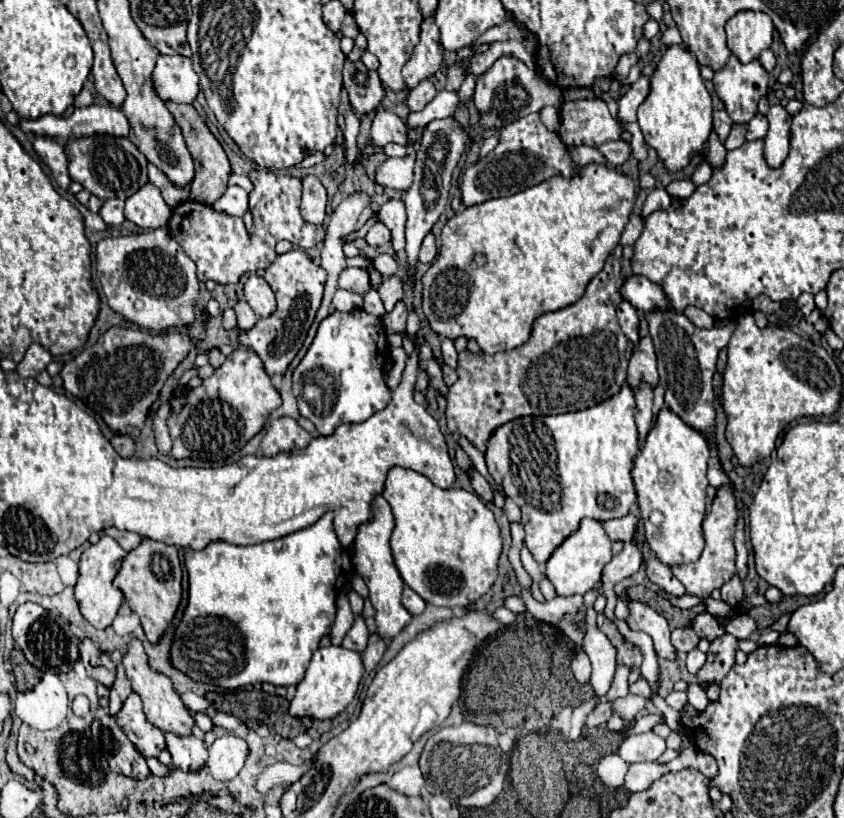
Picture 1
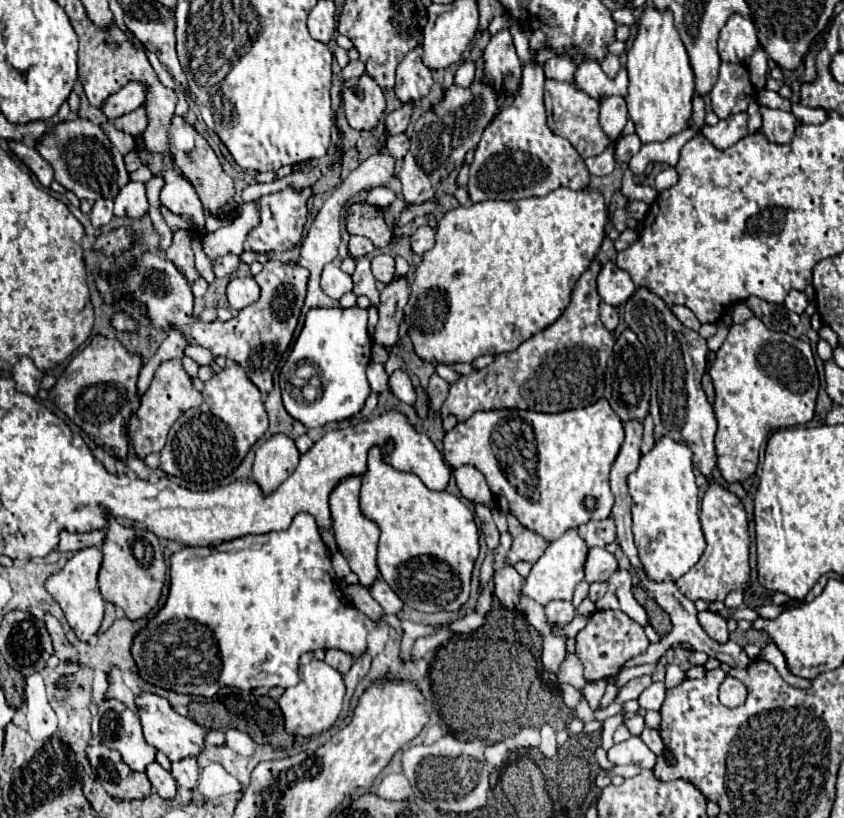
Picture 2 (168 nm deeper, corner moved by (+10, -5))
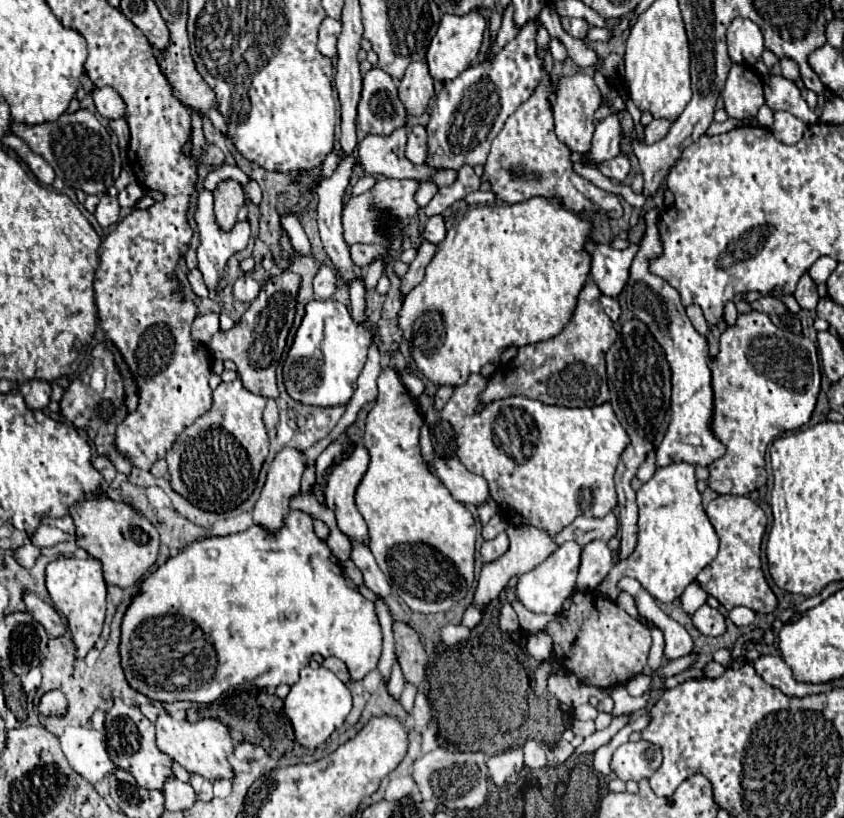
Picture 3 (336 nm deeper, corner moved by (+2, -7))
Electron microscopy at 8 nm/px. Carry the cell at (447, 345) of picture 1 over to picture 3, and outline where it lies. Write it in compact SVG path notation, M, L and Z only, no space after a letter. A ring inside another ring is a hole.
M471 375L469 381L461 387L455 387L453 397L447 401L447 405L441 411L441 417L445 421L449 421L453 425L453 429L457 431L457 457L459 461L475 475L481 475L487 479L489 489L491 489L491 497L493 501L499 505L501 515L513 523L513 525L533 525L539 527L547 533L559 533L563 527L567 527L575 517L583 515L583 517L605 517L609 511L613 511L613 507L617 505L617 493L615 493L615 483L613 483L613 475L615 475L615 467L619 463L619 457L623 453L623 449L629 445L629 437L625 433L625 429L621 427L621 423L617 421L611 403L603 403L597 407L585 407L585 409L569 409L569 407L557 407L557 405L545 405L537 399L529 399L523 395L517 397L509 397L509 399L501 399L501 401L493 401L487 405L479 405L479 395L484 391L488 380L483 375Z

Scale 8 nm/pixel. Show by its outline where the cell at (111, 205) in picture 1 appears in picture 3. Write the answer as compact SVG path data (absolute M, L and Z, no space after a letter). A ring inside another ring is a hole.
M103 195L97 209L95 209L95 217L99 221L101 227L109 227L113 223L119 221L119 203L115 197L109 197L109 195Z

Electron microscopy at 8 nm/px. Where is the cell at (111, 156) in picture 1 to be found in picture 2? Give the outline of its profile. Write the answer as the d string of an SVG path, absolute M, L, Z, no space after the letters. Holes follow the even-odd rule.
M73 119L53 125L51 133L37 143L37 151L55 169L55 181L89 203L95 203L101 197L115 199L117 193L131 181L119 149L107 139L99 125L87 119Z

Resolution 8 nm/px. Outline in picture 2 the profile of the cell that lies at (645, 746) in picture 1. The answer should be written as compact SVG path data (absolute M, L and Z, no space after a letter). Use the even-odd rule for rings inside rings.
M631 737L623 743L617 743L609 749L607 753L609 761L615 765L629 765L635 763L641 769L653 769L653 765L657 763L657 755L639 739L639 737Z

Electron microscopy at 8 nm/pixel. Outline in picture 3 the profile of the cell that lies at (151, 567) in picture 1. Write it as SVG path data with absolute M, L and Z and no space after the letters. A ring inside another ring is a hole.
M101 495L77 501L73 507L69 507L69 515L75 521L77 547L87 551L93 559L101 561L107 583L117 587L131 587L157 561L159 533L155 525L147 517L139 515L131 505Z

